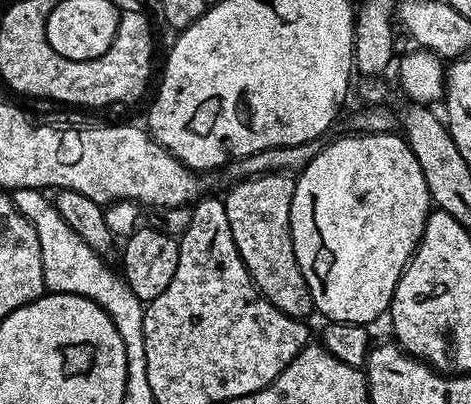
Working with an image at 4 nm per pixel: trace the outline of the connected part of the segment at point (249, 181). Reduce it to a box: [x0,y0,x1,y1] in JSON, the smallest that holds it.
[223,172,314,318]

